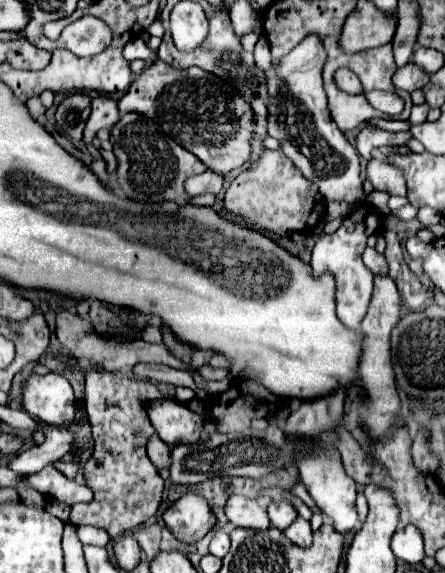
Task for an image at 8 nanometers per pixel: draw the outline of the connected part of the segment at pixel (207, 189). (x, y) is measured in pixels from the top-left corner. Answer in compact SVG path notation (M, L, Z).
M204 171L200 175L194 175L190 179L186 179L186 185L184 189L188 191L190 197L196 197L196 195L204 195L204 193L214 193L218 195L218 191L222 189L222 183L224 183L224 177L212 173L212 171Z

